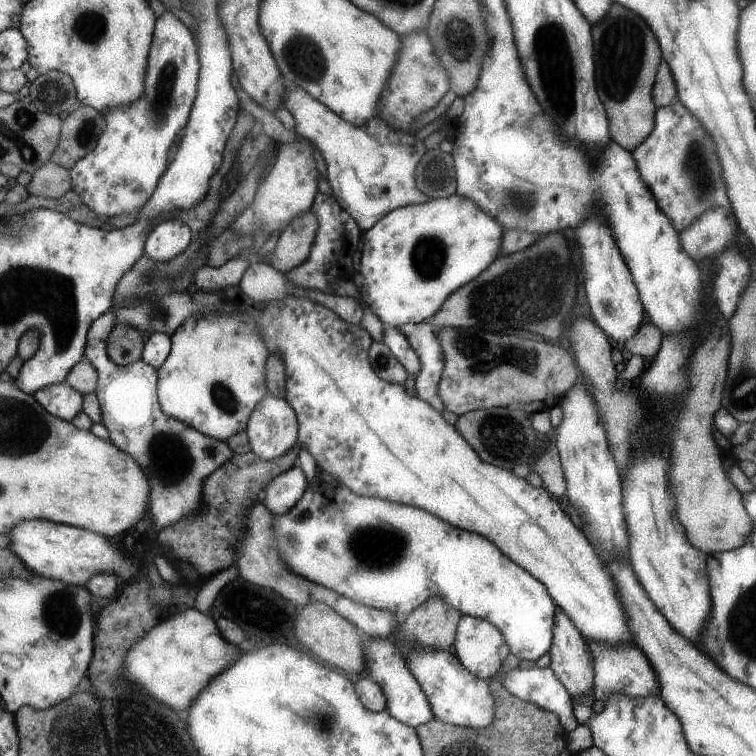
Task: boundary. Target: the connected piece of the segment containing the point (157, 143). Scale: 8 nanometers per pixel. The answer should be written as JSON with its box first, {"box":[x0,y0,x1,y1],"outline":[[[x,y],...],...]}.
{"box":[69,10,201,216],"outline":[[[170,10],[157,17],[156,27],[153,32],[152,50],[149,52],[149,68],[145,94],[134,104],[126,108],[114,108],[105,112],[106,130],[98,139],[97,147],[88,156],[78,160],[69,168],[72,178],[72,189],[80,194],[82,202],[96,212],[98,216],[128,216],[138,212],[153,196],[161,176],[169,168],[173,155],[174,140],[182,134],[188,126],[189,115],[193,112],[193,102],[196,96],[196,82],[200,70],[201,56],[196,52],[196,44],[192,34],[188,32],[182,22],[170,14]]]}

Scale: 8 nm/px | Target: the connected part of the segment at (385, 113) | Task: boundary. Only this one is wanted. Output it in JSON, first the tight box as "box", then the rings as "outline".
{"box":[378,29,451,130],"outline":[[[426,29],[400,35],[404,41],[401,58],[394,67],[388,86],[382,92],[381,102],[378,104],[378,118],[384,120],[386,124],[390,122],[396,128],[408,130],[410,122],[414,122],[414,118],[420,112],[436,106],[438,100],[448,92],[448,80],[451,78]]]}

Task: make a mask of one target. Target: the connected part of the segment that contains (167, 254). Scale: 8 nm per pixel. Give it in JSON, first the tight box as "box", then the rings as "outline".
{"box":[145,218,192,262],"outline":[[[166,218],[153,228],[146,239],[145,255],[152,262],[168,262],[181,255],[192,239],[189,225],[178,218]]]}

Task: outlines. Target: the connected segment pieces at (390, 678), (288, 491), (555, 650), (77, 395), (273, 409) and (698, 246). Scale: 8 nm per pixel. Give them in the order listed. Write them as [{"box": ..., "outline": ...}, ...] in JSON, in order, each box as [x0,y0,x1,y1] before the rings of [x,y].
[{"box":[365,638,435,728],"outline":[[[365,638],[365,668],[366,674],[372,680],[377,681],[388,697],[388,707],[385,709],[399,721],[417,728],[424,722],[430,722],[435,718],[432,714],[433,705],[430,704],[429,697],[426,696],[421,684],[418,684],[417,677],[410,672],[409,665],[398,650],[397,645],[393,644],[391,638]]]},{"box":[264,464,308,516],"outline":[[[299,464],[278,475],[265,488],[264,504],[275,516],[290,512],[308,490],[308,480]]]},{"box":[550,606,596,698],"outline":[[[557,606],[557,615],[554,618],[553,646],[550,647],[551,656],[550,668],[556,674],[556,678],[566,687],[572,698],[588,698],[594,694],[594,684],[596,683],[596,673],[594,672],[594,657],[590,654],[589,644],[586,644],[585,637],[581,631],[566,616],[566,612]]]},{"box":[34,381,85,422],"outline":[[[66,381],[41,388],[34,396],[55,417],[68,422],[80,415],[85,406],[84,396]]]},{"box":[246,395,300,461],"outline":[[[266,395],[249,419],[246,434],[251,446],[251,450],[262,460],[269,461],[285,455],[292,451],[293,447],[300,443],[300,425],[297,420],[297,412],[293,405],[285,398]]]},{"box":[681,208,738,262],"outline":[[[714,208],[712,212],[706,212],[706,216],[695,220],[692,228],[688,227],[681,231],[681,246],[689,256],[698,262],[698,260],[710,258],[714,252],[718,254],[718,252],[726,250],[736,240],[738,232],[735,216],[730,216],[724,208]]]}]

